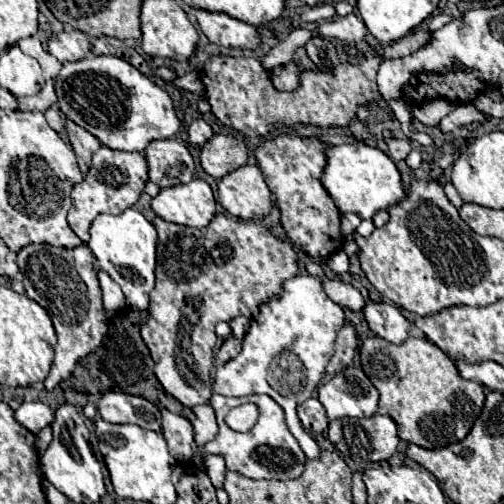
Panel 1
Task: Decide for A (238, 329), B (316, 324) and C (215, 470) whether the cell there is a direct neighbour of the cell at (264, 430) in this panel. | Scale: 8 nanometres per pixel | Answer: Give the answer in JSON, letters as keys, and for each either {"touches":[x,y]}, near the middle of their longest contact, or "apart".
{"A":"apart","B":{"touches":[278,405]},"C":{"touches":[218,455]}}

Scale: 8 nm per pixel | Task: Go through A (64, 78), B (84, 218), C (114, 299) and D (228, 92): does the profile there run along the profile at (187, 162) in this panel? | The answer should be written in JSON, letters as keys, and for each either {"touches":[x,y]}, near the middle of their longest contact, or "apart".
{"A":{"touches":[157,139]},"B":{"touches":[147,166]},"C":"apart","D":"apart"}

